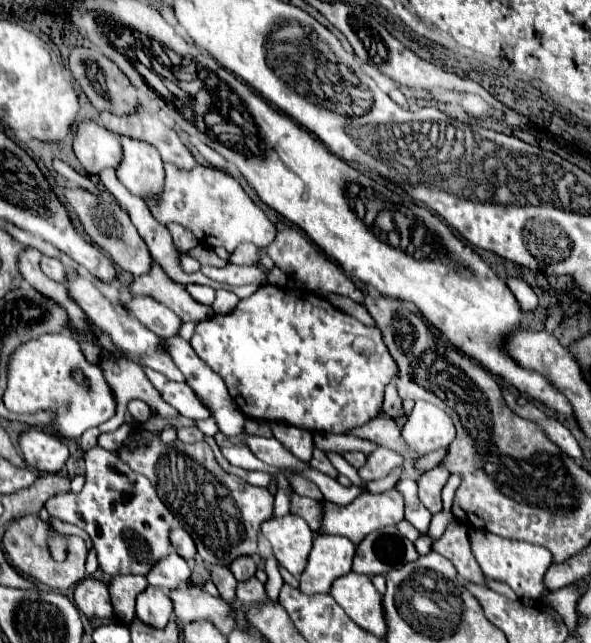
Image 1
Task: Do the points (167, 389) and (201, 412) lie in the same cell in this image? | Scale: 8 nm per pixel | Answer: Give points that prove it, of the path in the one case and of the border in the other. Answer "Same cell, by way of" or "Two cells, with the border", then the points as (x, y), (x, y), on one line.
Same cell, by way of (185, 389)

